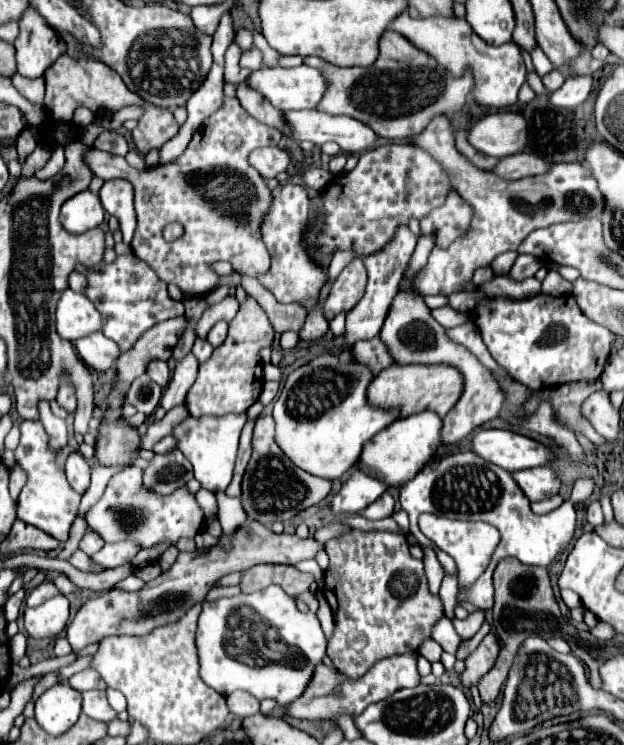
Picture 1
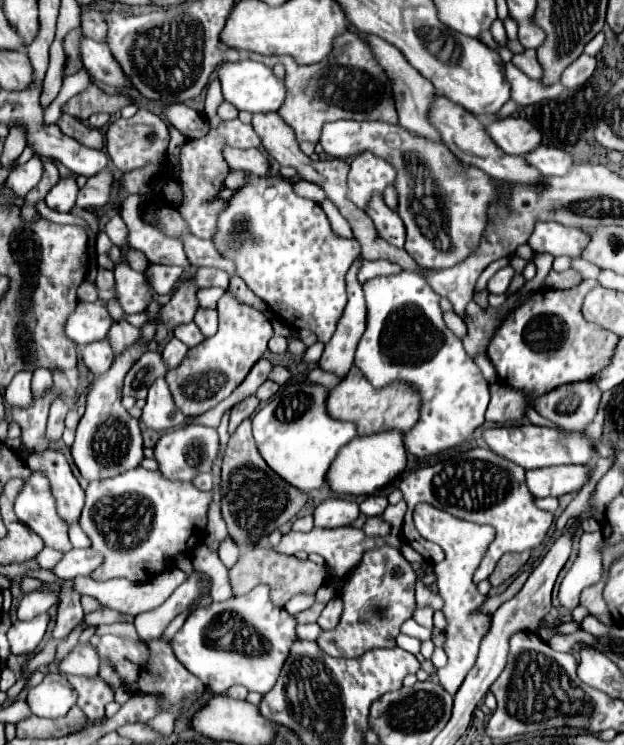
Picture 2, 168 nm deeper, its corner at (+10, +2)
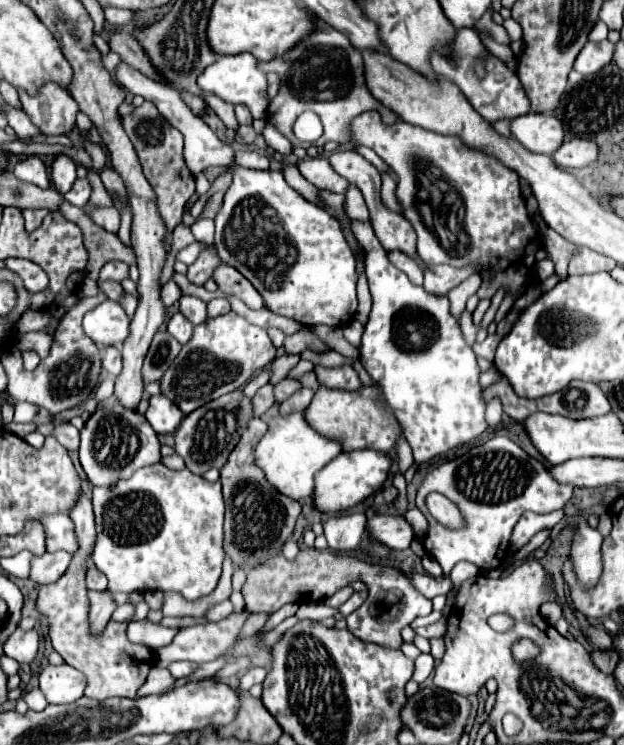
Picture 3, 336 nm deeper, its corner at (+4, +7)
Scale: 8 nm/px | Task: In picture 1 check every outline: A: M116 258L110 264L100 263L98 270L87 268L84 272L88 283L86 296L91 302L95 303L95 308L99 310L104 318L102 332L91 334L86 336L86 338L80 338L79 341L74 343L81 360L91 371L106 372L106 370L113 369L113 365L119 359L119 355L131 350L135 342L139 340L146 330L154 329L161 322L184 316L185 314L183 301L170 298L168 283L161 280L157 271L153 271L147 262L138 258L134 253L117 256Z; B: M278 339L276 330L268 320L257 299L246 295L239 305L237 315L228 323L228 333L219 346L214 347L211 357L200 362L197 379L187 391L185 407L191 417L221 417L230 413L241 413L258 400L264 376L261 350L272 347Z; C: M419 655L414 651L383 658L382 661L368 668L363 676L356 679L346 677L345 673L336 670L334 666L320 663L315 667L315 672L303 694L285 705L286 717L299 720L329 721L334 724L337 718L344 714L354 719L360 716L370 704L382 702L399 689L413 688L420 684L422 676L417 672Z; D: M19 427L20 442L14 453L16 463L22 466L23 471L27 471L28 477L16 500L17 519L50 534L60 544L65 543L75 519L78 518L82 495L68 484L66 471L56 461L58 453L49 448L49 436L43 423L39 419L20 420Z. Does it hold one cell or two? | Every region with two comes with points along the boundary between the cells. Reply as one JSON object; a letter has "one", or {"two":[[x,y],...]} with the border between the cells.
{"A":{"two":[[101,333],[110,338],[122,352]]},"B":"one","C":"one","D":"one"}

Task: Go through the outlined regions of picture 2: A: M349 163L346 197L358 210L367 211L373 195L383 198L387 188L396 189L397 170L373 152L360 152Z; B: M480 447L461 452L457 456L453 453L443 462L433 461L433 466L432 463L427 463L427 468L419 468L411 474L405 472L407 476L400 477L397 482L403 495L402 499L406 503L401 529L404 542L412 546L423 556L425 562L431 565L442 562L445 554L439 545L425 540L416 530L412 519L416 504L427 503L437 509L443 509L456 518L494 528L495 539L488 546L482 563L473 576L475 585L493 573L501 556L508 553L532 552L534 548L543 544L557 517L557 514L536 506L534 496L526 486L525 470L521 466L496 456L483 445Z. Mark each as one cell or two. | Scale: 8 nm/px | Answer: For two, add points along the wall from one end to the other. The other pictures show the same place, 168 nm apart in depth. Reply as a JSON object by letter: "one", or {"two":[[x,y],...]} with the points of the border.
{"A":"one","B":"one"}

